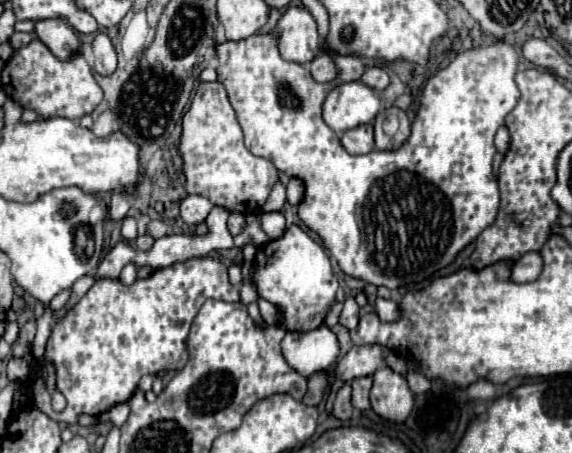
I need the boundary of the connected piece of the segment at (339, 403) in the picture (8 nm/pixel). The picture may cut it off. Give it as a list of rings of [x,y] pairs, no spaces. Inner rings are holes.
[[[345,383],[339,391],[337,391],[337,397],[335,397],[335,403],[333,403],[333,415],[337,419],[343,419],[347,421],[353,413],[353,405],[351,405],[351,385]]]

